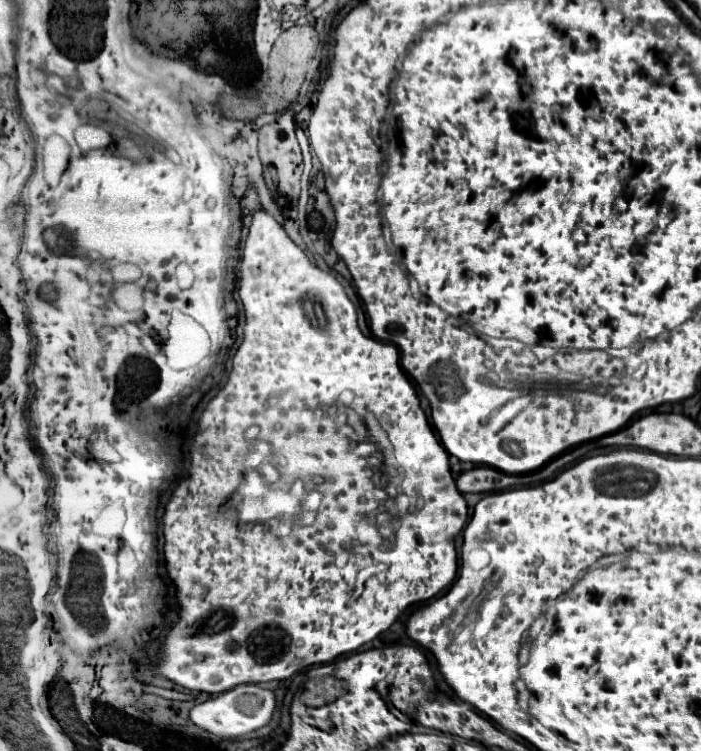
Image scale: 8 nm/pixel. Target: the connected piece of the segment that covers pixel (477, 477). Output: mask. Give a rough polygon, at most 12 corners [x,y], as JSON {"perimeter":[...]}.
{"perimeter":[[493,467],[459,475],[461,493],[491,493],[519,485],[519,475]]}

